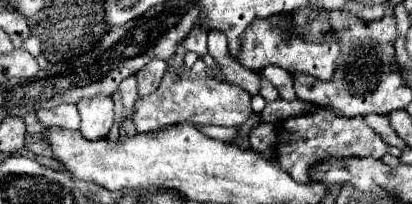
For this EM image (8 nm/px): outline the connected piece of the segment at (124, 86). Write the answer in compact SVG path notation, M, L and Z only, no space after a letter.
M128 76L124 78L124 82L120 84L120 94L122 94L122 102L124 102L124 114L122 114L122 120L130 118L132 114L132 108L134 108L134 102L138 98L138 84L136 84L136 76Z

